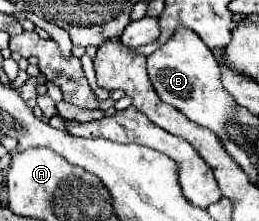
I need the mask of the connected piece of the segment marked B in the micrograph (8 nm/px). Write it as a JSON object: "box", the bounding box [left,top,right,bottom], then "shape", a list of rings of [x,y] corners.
{"box":[147,27,237,141],"shape":[[[185,27],[177,29],[163,47],[147,57],[147,73],[157,95],[165,103],[173,105],[199,127],[213,131],[225,141],[233,141],[233,137],[227,133],[227,125],[233,123],[237,103],[221,85],[221,67],[211,49],[193,31]]]}

